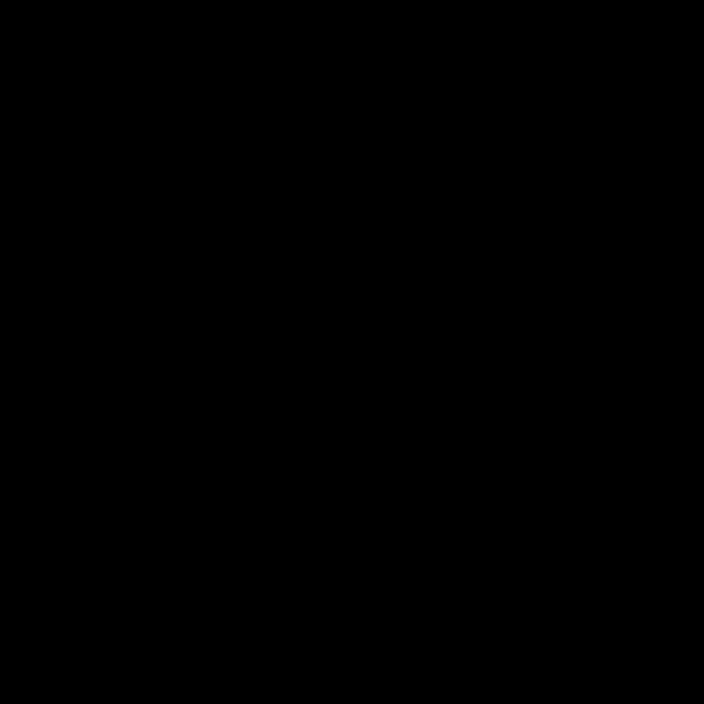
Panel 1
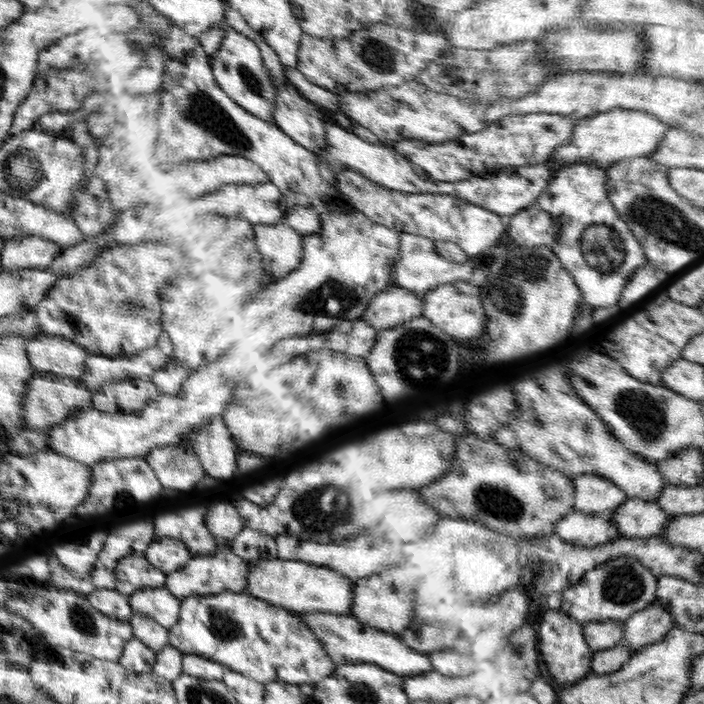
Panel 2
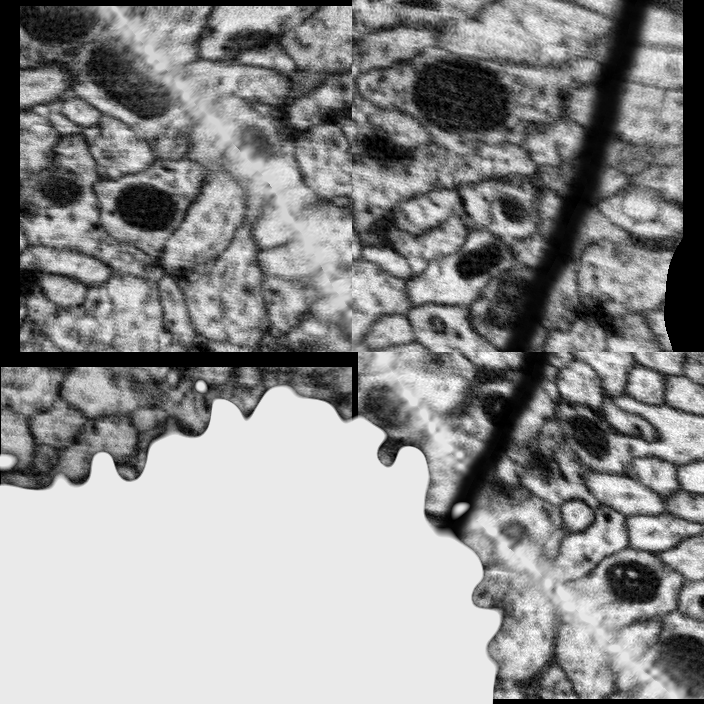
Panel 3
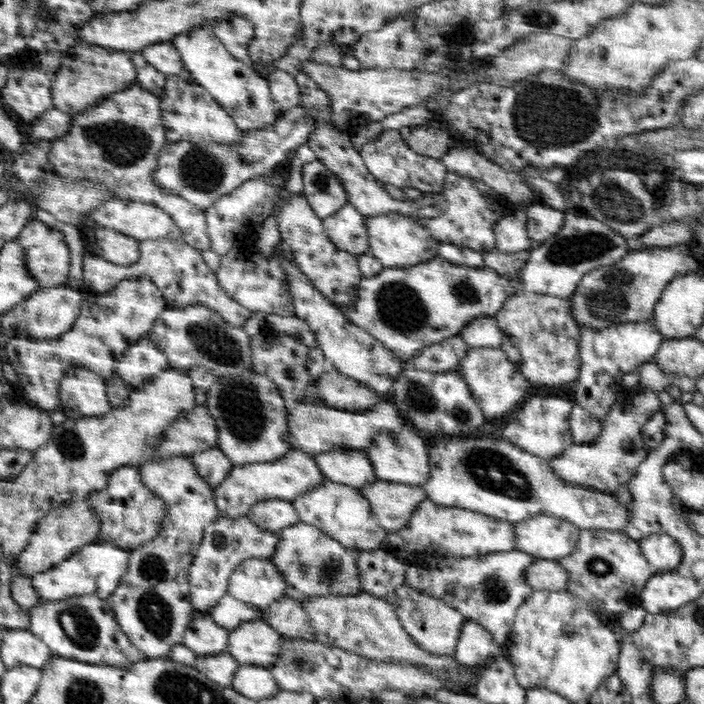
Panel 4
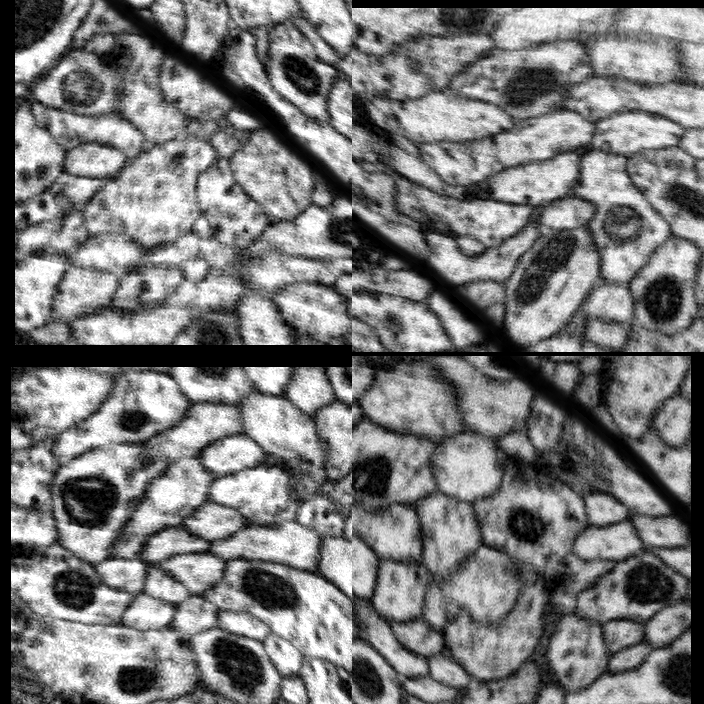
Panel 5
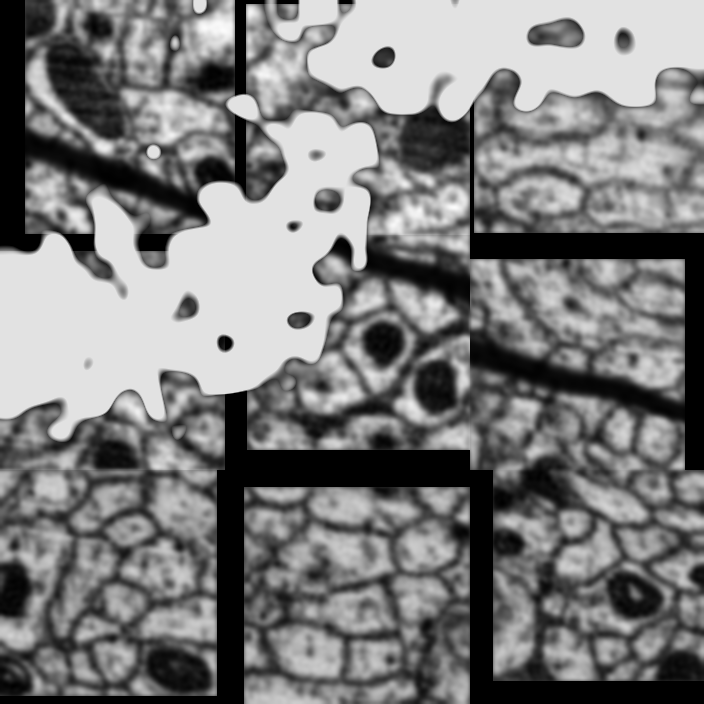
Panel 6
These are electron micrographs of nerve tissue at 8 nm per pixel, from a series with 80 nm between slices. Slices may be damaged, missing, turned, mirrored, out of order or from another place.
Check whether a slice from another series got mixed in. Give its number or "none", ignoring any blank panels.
none

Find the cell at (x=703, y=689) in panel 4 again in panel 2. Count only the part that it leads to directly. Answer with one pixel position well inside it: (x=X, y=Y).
(x=652, y=624)

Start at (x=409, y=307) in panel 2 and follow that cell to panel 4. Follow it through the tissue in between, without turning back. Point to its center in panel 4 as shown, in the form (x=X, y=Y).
(x=480, y=333)

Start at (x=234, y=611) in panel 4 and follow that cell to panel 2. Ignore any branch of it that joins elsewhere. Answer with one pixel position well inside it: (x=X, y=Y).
(x=136, y=573)

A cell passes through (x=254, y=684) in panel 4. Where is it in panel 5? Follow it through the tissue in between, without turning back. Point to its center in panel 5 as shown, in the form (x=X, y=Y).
(x=196, y=616)

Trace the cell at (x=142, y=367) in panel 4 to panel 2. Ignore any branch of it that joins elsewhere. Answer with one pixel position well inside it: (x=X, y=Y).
(x=51, y=399)

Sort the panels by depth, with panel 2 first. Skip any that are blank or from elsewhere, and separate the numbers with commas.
2, 5, 6, 3, 4

